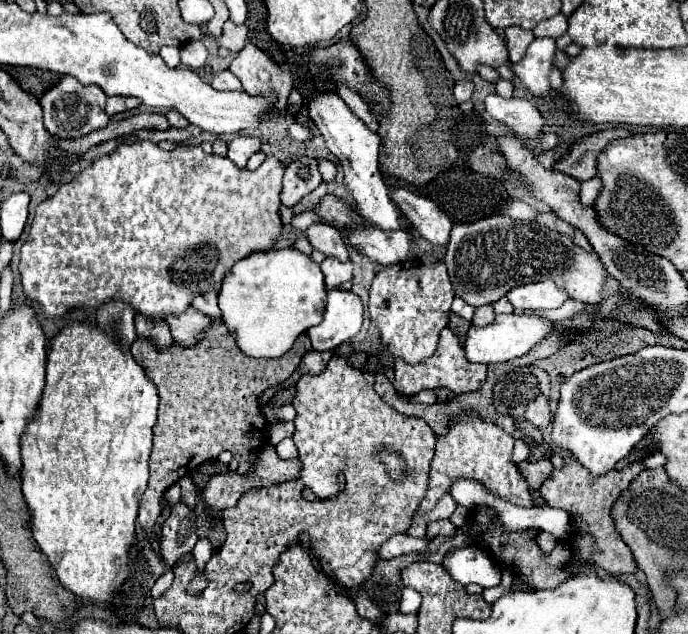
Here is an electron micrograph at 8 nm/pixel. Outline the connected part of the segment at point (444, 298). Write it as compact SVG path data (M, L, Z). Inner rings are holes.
M432 251L422 253L420 259L408 261L406 265L382 269L374 277L368 309L388 353L392 357L402 357L408 363L422 363L436 351L438 333L448 323L452 299L454 293L442 255L440 251Z

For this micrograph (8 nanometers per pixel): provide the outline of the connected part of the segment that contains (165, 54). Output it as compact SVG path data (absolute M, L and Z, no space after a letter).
M164 47L160 51L160 57L168 67L178 67L180 65L180 49L178 47Z

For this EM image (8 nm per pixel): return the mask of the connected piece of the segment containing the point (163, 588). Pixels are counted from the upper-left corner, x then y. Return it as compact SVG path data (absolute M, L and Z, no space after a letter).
M166 571L164 575L162 575L162 577L160 577L152 587L152 595L154 595L154 597L158 597L158 595L162 595L162 593L166 592L172 584L173 579L173 571Z

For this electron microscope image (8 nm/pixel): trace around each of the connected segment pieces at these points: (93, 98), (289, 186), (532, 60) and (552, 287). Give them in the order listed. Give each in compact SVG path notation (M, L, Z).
M64 75L58 79L56 85L52 85L44 95L40 95L40 105L44 111L44 127L50 135L62 137L62 139L76 139L84 137L102 125L106 125L110 119L104 113L106 93L96 85L82 85L78 79Z
M300 157L292 161L284 171L280 201L286 207L294 207L304 195L314 191L322 183L314 157Z
M552 37L534 39L526 51L526 57L514 65L514 73L522 79L524 87L540 97L550 91L548 75L552 65L552 57L556 53L556 43Z
M538 281L508 291L508 301L518 309L558 309L570 295L554 281Z

